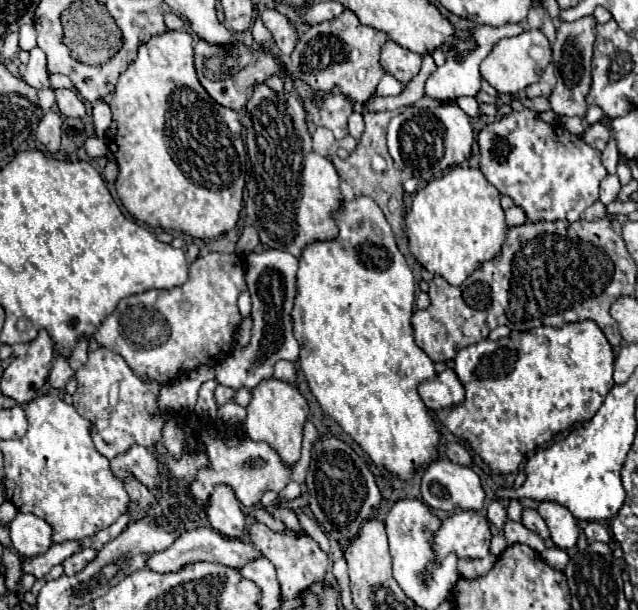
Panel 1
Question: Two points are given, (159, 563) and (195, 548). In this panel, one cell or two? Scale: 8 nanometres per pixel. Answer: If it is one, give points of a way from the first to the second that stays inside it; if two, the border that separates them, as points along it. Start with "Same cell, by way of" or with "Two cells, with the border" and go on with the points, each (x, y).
Same cell, by way of (195, 551)

